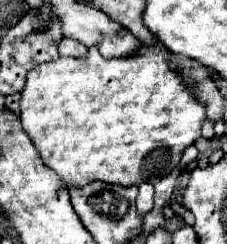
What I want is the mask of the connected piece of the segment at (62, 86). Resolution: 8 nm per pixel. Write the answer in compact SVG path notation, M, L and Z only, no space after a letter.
M157 44L155 48L147 48L147 46L141 46L139 54L135 56L127 56L127 58L103 58L99 54L99 50L93 46L89 48L89 54L81 60L77 58L65 58L61 56L57 62L49 62L49 64L41 64L41 66L35 66L35 70L31 70L27 74L27 84L21 92L21 126L23 130L27 132L27 136L31 138L31 142L35 144L43 164L47 168L51 168L59 178L61 182L71 188L83 188L91 182L111 182L111 184L119 184L119 186L139 186L143 182L149 182L149 184L157 184L161 178L165 178L173 168L177 168L177 164L181 162L181 156L183 156L183 150L193 144L199 136L201 136L201 124L203 120L207 118L205 116L205 106L199 104L195 98L193 98L193 92L189 92L183 84L183 78L177 76L177 72L169 66L169 60L167 60L167 48L163 44Z

